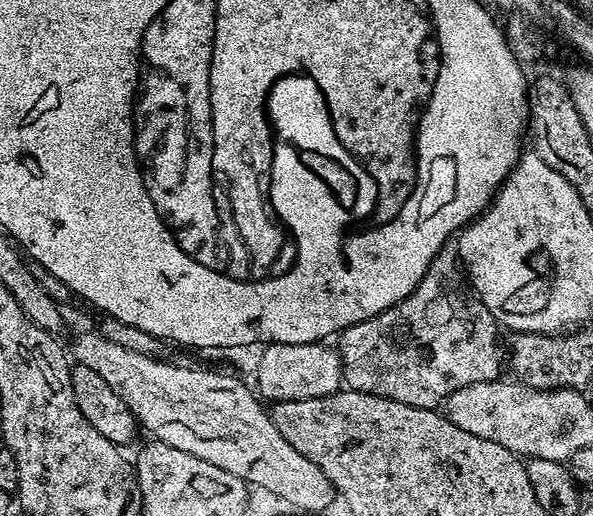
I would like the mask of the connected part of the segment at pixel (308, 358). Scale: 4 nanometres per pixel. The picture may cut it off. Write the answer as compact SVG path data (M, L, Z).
M326 342L265 345L261 349L258 369L254 372L253 383L256 385L257 395L266 402L296 402L308 398L324 398L339 391L344 384L342 359L328 345Z

